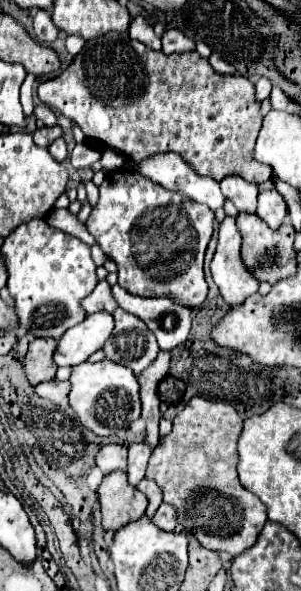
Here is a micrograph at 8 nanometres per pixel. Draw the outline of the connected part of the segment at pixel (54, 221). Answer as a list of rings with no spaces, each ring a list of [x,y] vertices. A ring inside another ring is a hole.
[[[53,209],[53,211],[45,217],[45,221],[47,221],[51,227],[61,229],[61,231],[65,231],[65,233],[77,237],[79,241],[87,243],[87,245],[95,245],[95,239],[93,239],[91,233],[87,231],[87,227],[85,227],[75,215],[71,215],[67,209]]]

